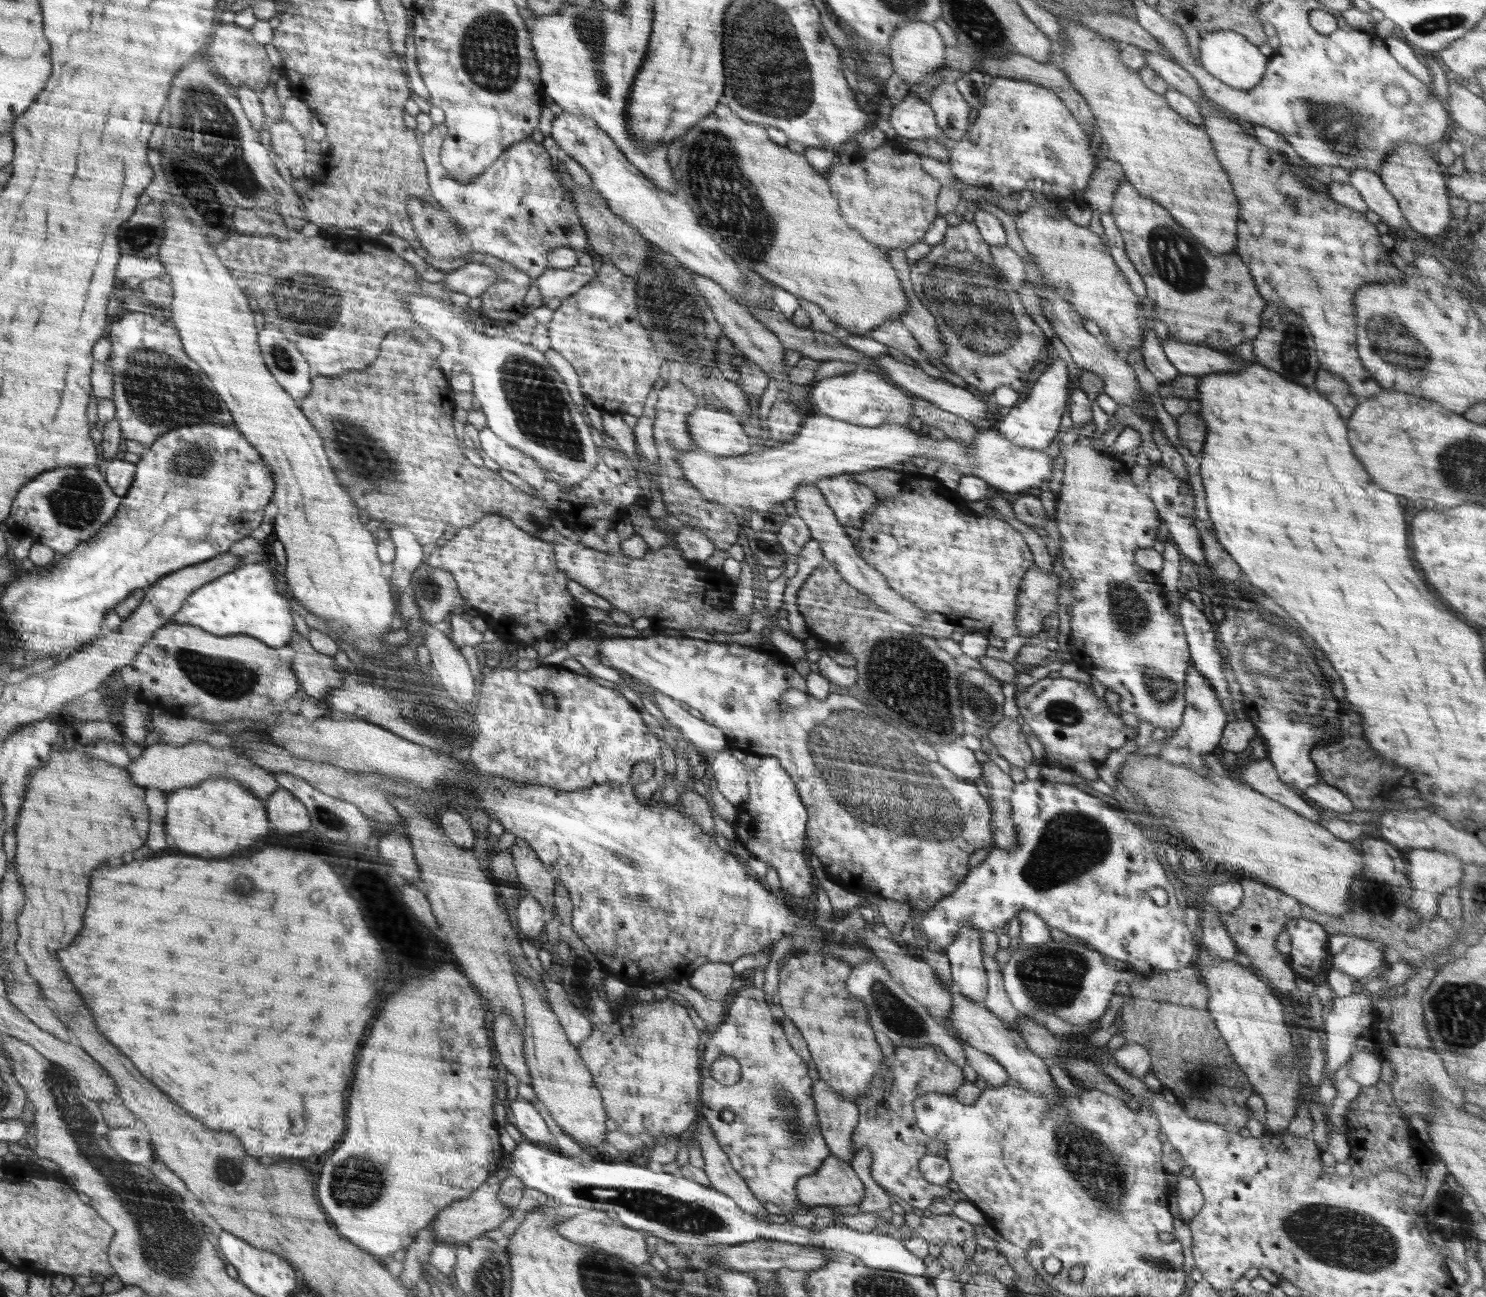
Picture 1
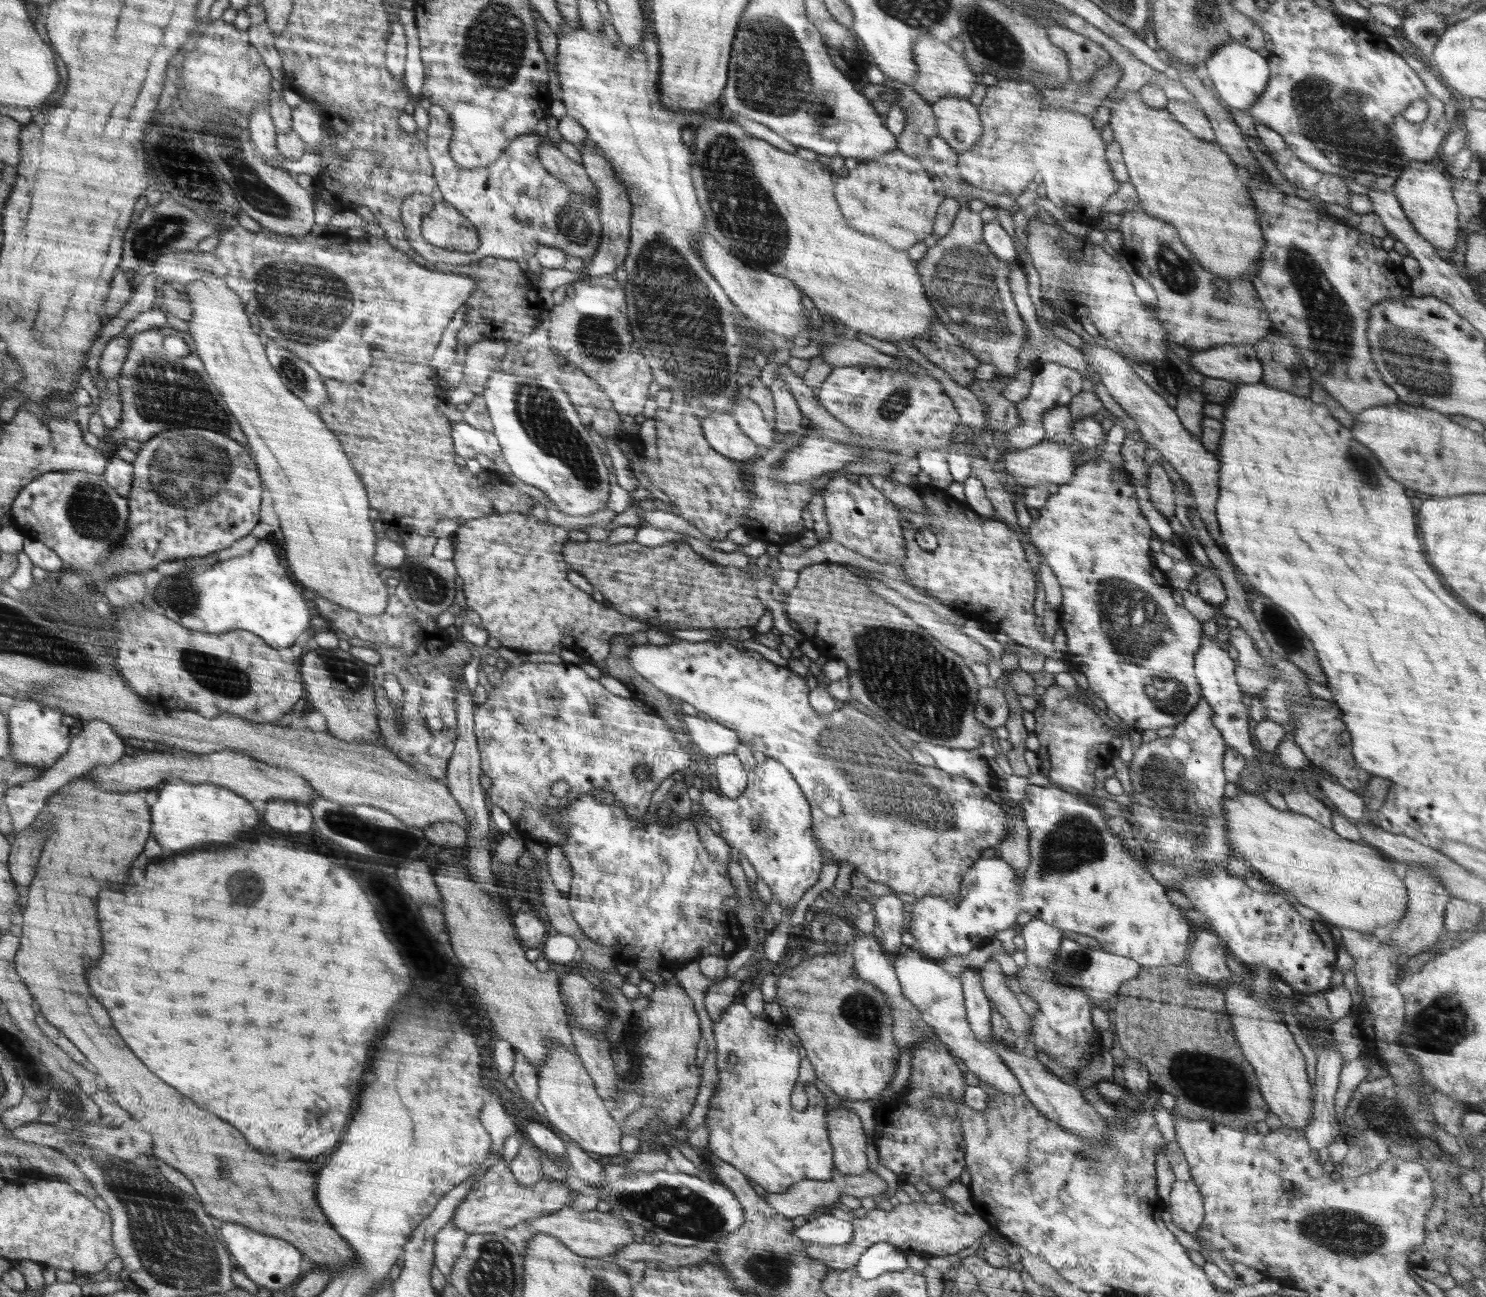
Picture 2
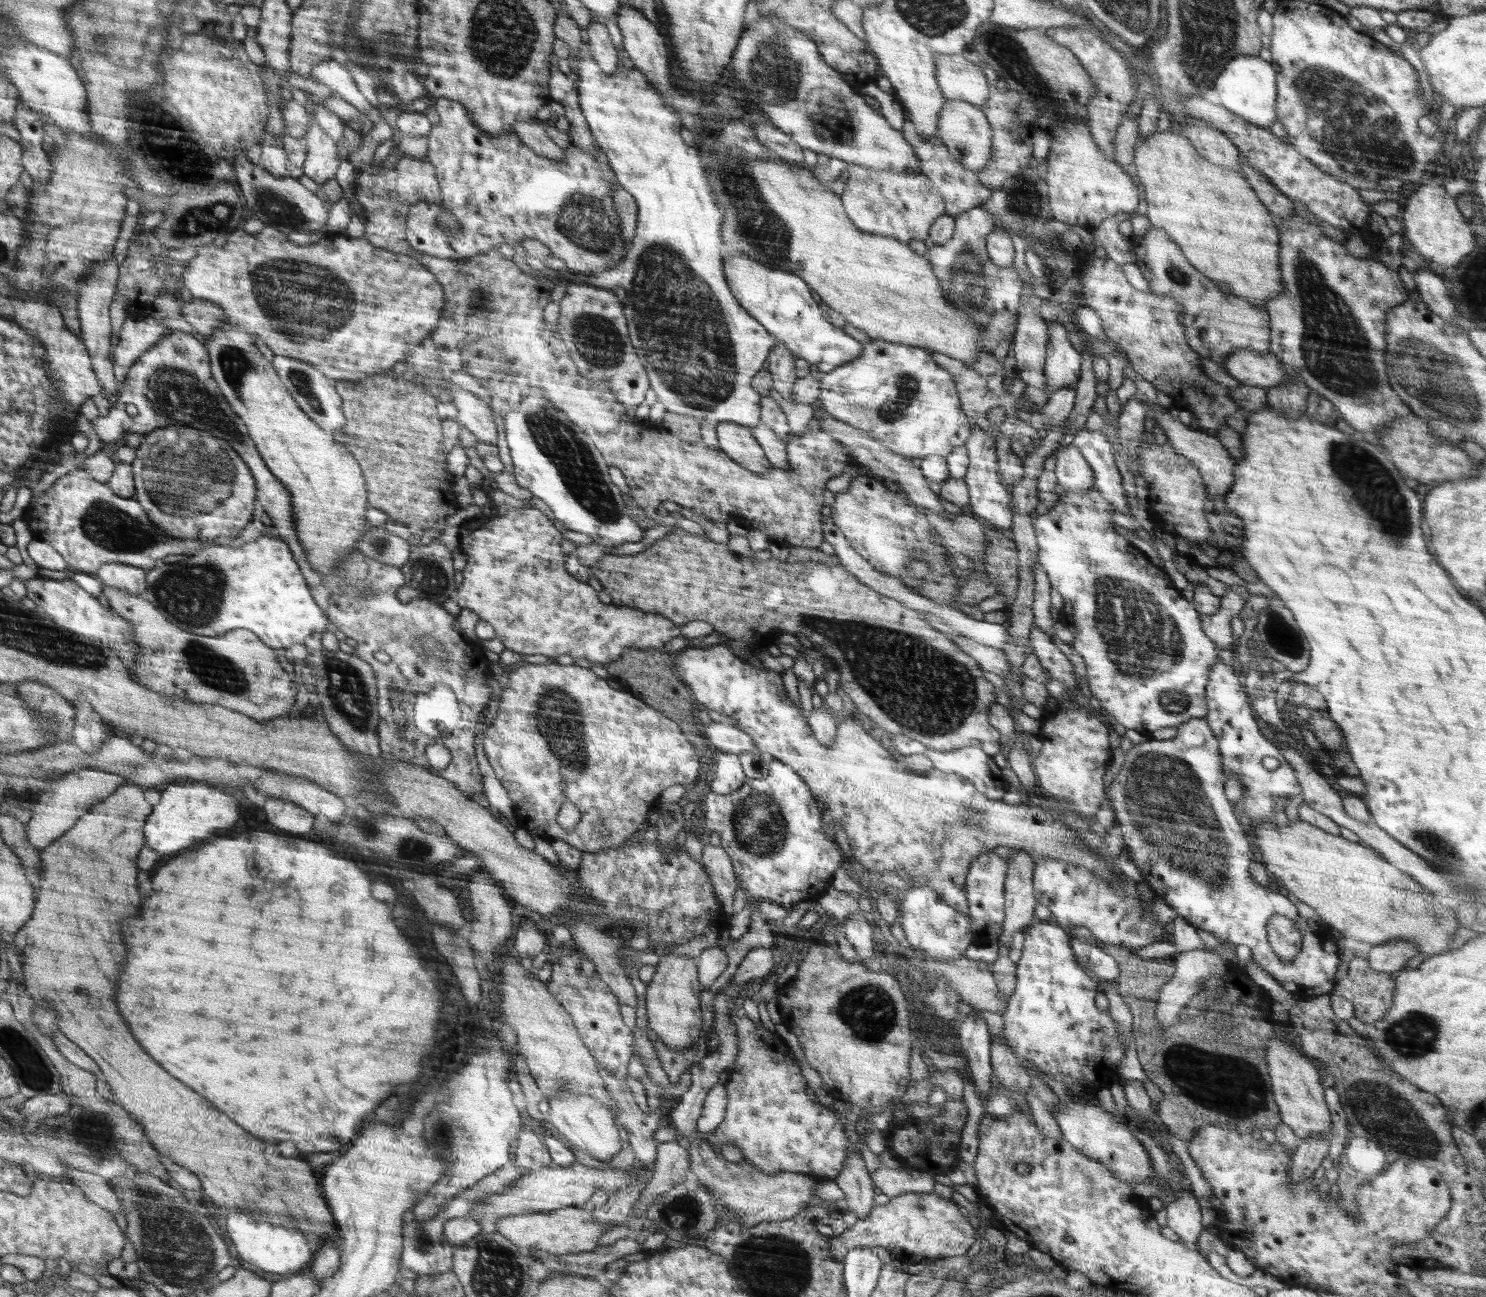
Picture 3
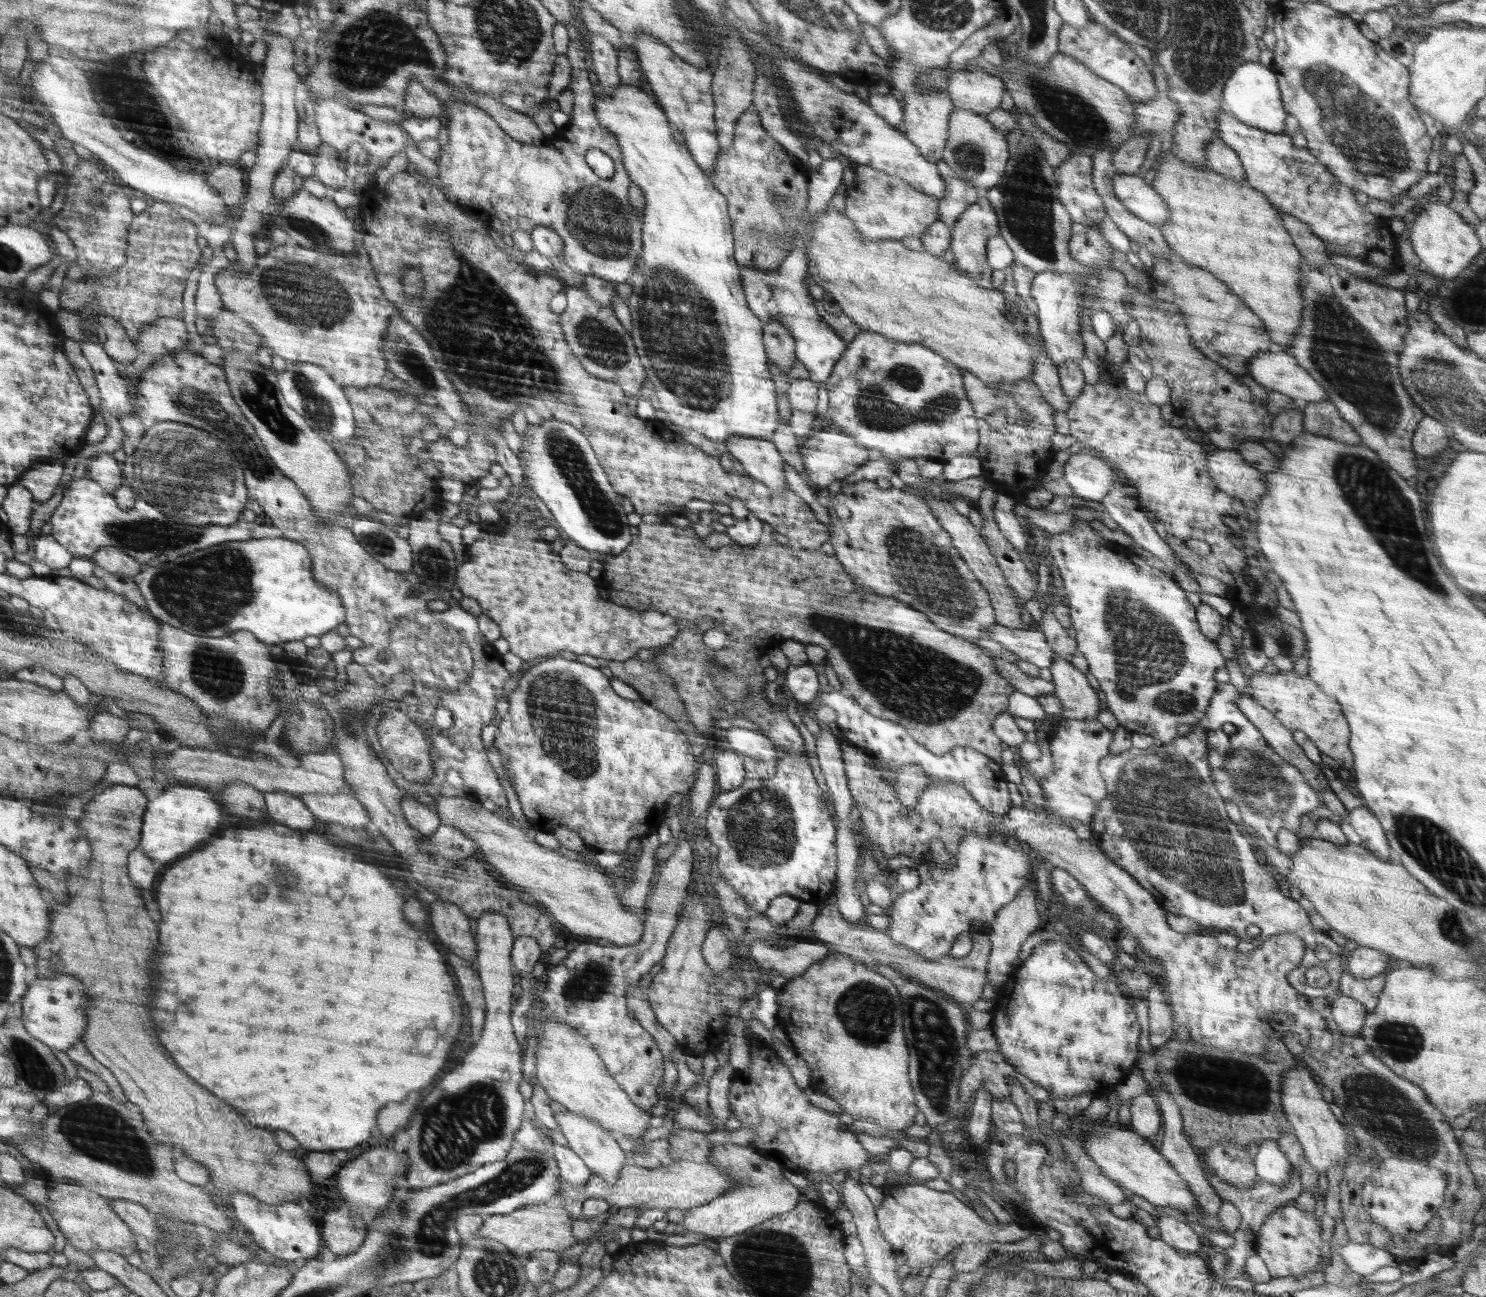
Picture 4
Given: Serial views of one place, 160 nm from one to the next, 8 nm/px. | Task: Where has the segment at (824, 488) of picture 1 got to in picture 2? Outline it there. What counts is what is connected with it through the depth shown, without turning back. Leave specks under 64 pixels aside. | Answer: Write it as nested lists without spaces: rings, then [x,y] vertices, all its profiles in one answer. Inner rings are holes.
[[[839,474],[828,482],[825,489],[822,497],[830,539],[884,564],[896,565],[906,560],[905,537],[898,507],[869,478],[861,476],[852,483],[844,474]]]

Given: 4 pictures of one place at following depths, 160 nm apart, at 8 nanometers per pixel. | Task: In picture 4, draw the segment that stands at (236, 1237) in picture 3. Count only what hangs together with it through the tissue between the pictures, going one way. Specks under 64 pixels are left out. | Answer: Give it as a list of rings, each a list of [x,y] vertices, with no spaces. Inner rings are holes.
[[[234,1194],[231,1203],[236,1220],[244,1226],[252,1242],[264,1252],[285,1260],[285,1263],[294,1262],[298,1258],[314,1259],[316,1257],[316,1252],[320,1250],[320,1230],[314,1218],[302,1210],[300,1201],[295,1200],[292,1204],[288,1202],[288,1204],[270,1205],[258,1202],[256,1198],[248,1194]]]

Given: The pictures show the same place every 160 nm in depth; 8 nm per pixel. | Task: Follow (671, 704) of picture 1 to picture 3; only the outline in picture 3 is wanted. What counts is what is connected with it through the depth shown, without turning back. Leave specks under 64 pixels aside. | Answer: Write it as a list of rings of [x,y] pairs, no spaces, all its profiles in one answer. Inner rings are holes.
[[[728,721],[704,724],[704,736],[710,746],[717,748],[720,753],[740,754],[757,750],[750,736]]]

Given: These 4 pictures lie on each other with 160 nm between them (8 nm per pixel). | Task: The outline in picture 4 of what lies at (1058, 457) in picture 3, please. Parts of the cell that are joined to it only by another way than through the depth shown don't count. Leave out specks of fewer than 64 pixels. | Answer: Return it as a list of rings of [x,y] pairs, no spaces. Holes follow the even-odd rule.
[[[1083,453],[1073,454],[1065,462],[1063,477],[1076,497],[1092,501],[1101,501],[1114,484],[1120,484],[1117,472],[1102,459]]]

